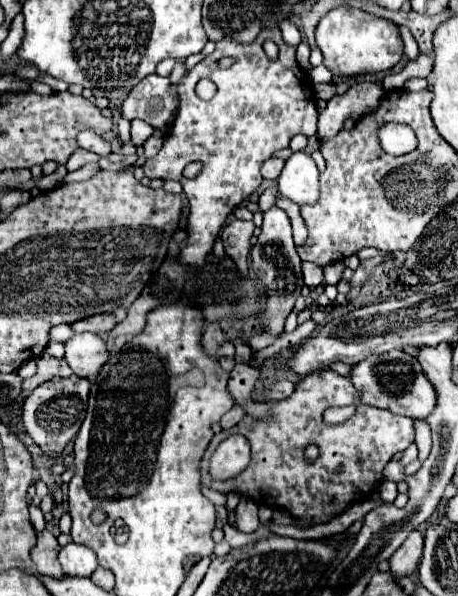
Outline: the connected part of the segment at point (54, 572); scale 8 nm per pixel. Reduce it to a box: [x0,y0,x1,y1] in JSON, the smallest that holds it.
[32,529,64,577]

